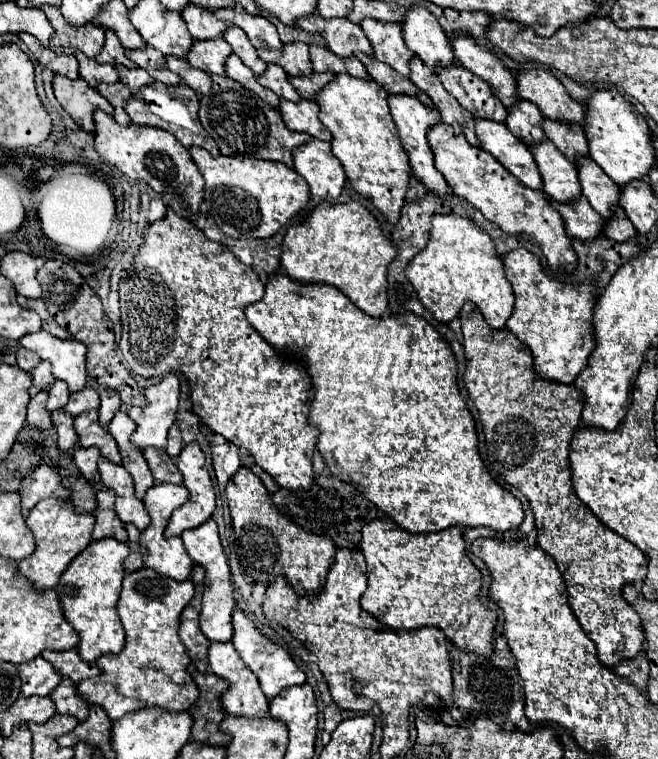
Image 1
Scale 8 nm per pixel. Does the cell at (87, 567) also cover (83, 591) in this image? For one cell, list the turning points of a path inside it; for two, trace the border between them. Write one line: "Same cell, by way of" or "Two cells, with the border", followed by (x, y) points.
Same cell, by way of (86, 591)

